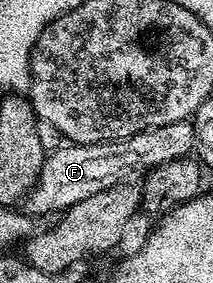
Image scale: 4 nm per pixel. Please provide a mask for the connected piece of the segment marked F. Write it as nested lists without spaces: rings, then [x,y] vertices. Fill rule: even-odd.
[[[189,120],[163,124],[119,142],[100,142],[86,146],[58,145],[56,150],[46,153],[38,180],[28,193],[28,213],[42,216],[41,214],[56,215],[70,210],[75,204],[79,204],[79,200],[87,200],[87,196],[95,196],[95,192],[103,192],[126,181],[130,176],[137,176],[133,174],[141,176],[158,164],[186,157],[194,146],[193,123]]]

